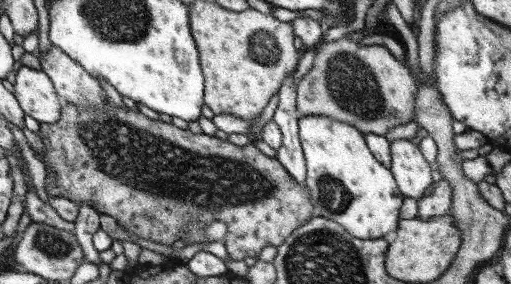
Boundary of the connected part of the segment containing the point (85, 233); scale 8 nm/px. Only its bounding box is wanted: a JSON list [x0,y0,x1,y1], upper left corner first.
[72,204,100,266]

